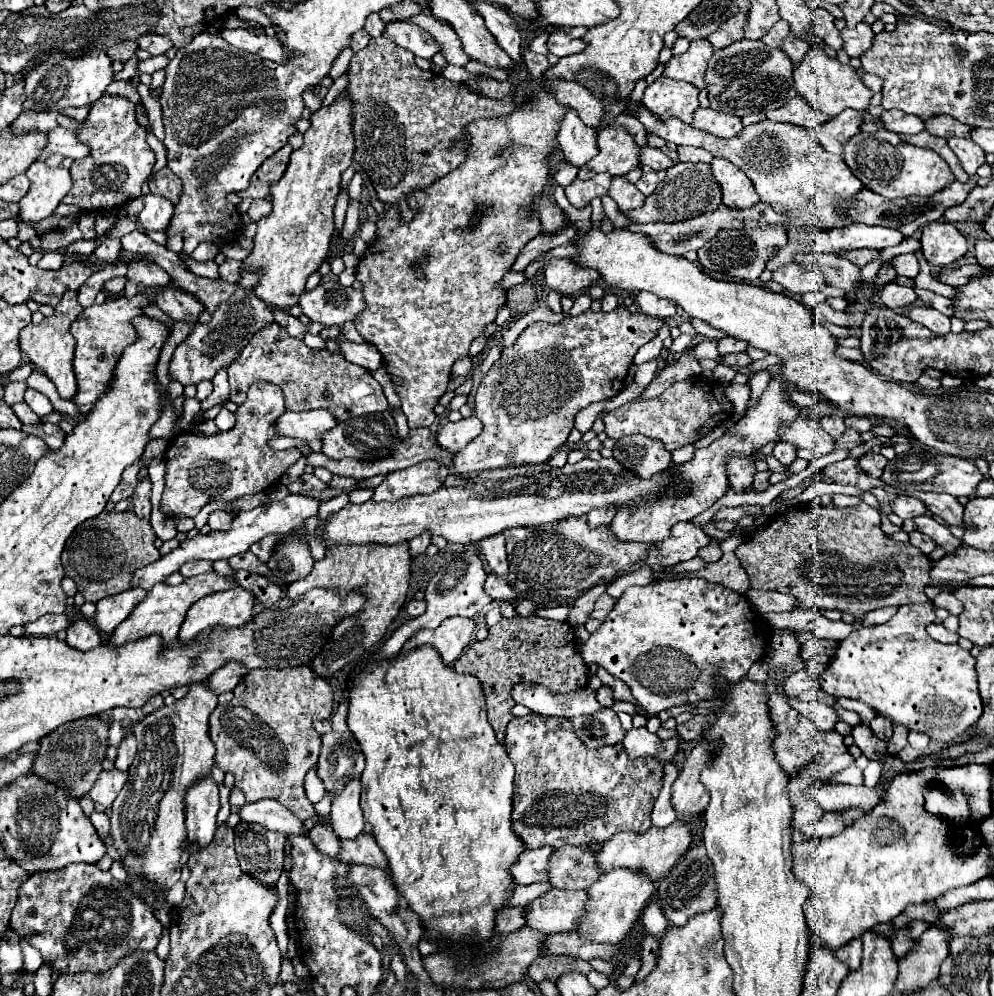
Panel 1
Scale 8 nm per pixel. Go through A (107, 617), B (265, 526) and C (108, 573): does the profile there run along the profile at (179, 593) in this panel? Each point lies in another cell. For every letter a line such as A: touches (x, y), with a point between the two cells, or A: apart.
A: touches (130, 613)
B: touches (156, 583)
C: apart

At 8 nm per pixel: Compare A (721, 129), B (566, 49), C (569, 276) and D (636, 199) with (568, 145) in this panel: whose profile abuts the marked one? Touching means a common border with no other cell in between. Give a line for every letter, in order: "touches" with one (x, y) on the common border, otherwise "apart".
A: apart
B: apart
C: apart
D: apart

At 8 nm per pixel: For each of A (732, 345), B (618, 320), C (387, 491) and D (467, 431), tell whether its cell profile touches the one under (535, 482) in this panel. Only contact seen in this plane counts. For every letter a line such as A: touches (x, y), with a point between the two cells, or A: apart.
A: apart
B: touches (507, 466)
C: touches (407, 496)
D: apart

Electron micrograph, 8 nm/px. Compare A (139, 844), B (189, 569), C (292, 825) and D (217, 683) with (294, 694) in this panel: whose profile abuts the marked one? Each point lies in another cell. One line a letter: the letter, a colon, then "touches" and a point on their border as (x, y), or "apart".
A: touches (209, 734)
B: apart
C: touches (281, 805)
D: touches (238, 681)

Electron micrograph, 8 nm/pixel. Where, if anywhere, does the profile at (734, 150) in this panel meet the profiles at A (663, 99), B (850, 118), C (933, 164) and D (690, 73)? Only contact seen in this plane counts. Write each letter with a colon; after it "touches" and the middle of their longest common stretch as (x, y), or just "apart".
A: touches (664, 119)
B: touches (823, 146)
C: touches (851, 171)
D: apart

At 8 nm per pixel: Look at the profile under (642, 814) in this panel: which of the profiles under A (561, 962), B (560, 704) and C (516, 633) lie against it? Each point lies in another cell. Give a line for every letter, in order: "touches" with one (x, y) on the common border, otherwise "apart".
A: apart
B: touches (550, 715)
C: touches (505, 729)

